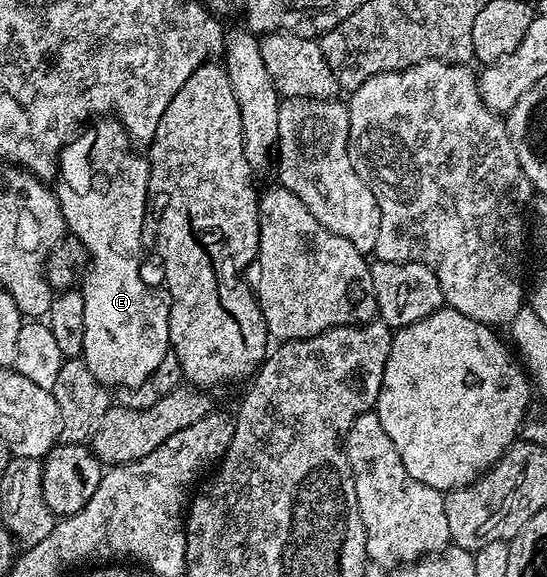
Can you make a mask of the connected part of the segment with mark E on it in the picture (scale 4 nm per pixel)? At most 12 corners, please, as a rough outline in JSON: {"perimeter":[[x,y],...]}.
{"perimeter":[[118,119],[76,134],[54,193],[89,256],[81,358],[148,382],[171,304],[143,280],[151,164]]}

